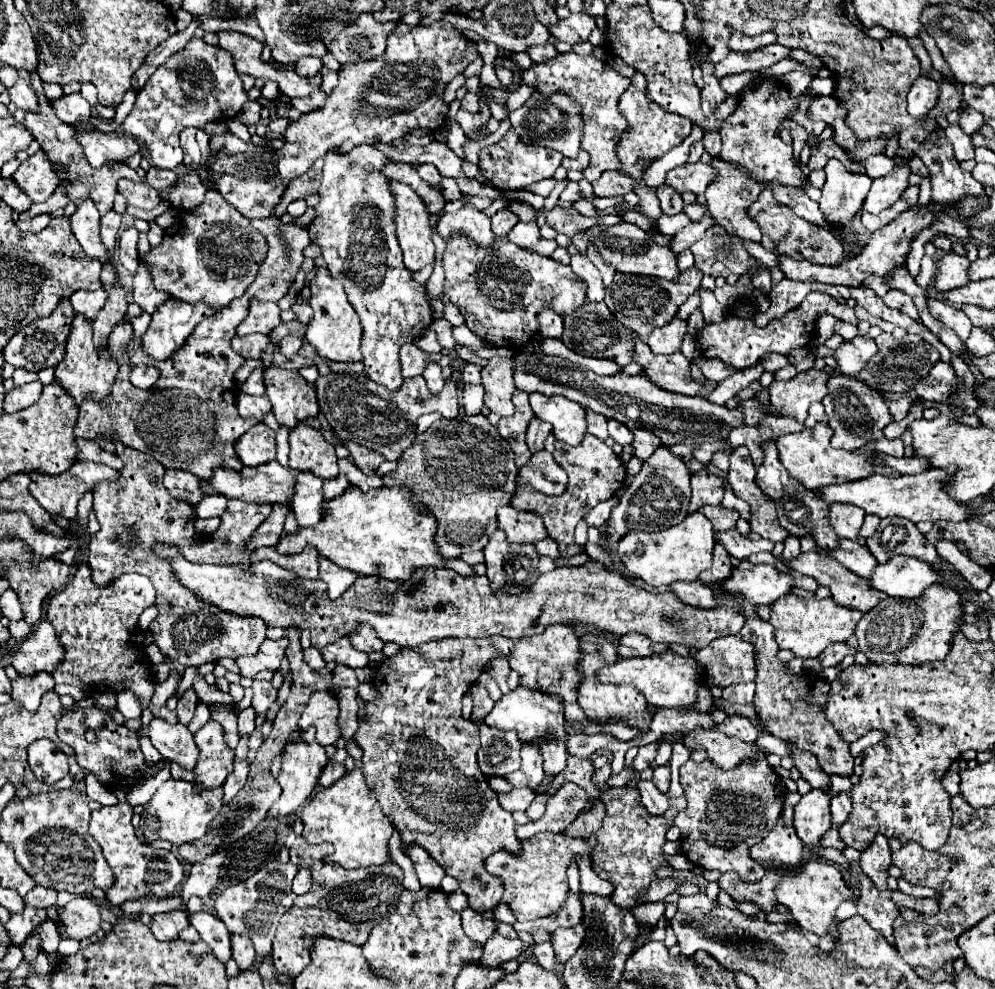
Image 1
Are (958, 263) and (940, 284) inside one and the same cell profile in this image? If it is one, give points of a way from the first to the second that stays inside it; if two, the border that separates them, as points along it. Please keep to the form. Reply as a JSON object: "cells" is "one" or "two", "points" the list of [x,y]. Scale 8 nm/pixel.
{"cells":"one","points":[[949,274]]}

